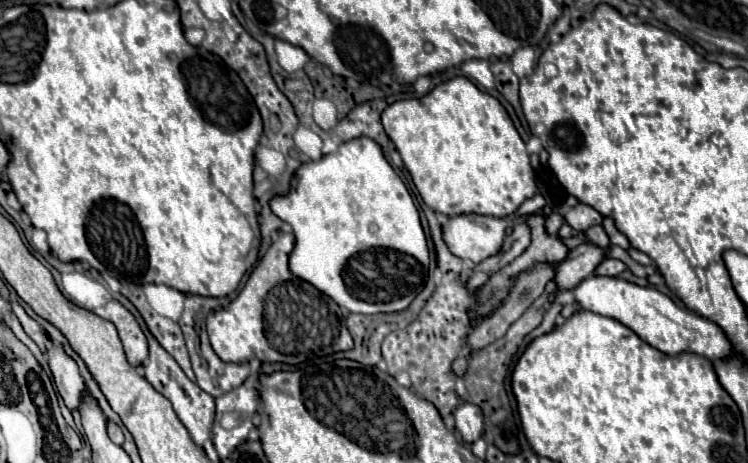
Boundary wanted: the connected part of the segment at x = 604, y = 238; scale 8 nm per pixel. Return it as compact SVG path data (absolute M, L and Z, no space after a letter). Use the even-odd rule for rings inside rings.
M601 224L591 226L591 228L587 230L587 238L589 238L589 242L599 244L599 246L603 246L603 248L607 248L607 246L609 246L609 236L605 234L605 230L603 230L603 226L601 226Z

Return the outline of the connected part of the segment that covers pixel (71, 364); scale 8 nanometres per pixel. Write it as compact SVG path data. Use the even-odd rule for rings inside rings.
M51 342L47 348L47 362L51 366L59 394L63 396L69 410L79 408L79 400L85 390L85 382L79 374L77 362L63 350L63 346Z

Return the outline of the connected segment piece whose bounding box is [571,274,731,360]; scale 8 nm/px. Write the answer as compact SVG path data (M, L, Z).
M593 274L581 280L581 284L577 284L571 292L581 310L597 312L601 316L619 320L621 324L629 326L641 340L645 340L647 344L651 344L653 348L669 356L675 356L681 352L697 352L701 356L707 356L709 360L717 360L717 358L729 356L731 352L731 344L717 324L713 324L711 320L705 320L703 316L687 308L679 308L669 296L665 296L653 286L637 286L623 278Z

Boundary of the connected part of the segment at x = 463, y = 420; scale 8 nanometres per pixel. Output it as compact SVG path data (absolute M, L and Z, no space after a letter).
M459 404L455 408L455 428L457 432L463 436L465 442L475 442L477 438L481 438L483 434L483 416L481 410L477 408L477 404Z

